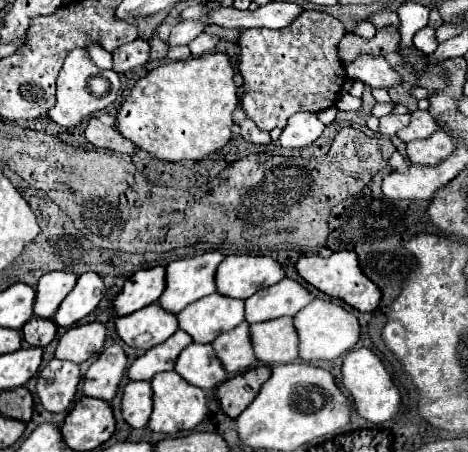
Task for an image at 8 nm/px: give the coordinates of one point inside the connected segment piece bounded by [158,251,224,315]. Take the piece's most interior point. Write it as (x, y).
(187, 280)

